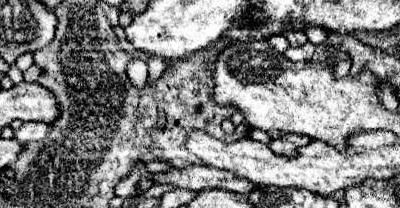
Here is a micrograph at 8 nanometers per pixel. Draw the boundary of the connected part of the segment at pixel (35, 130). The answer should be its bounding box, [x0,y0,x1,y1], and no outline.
[16,121,48,141]

